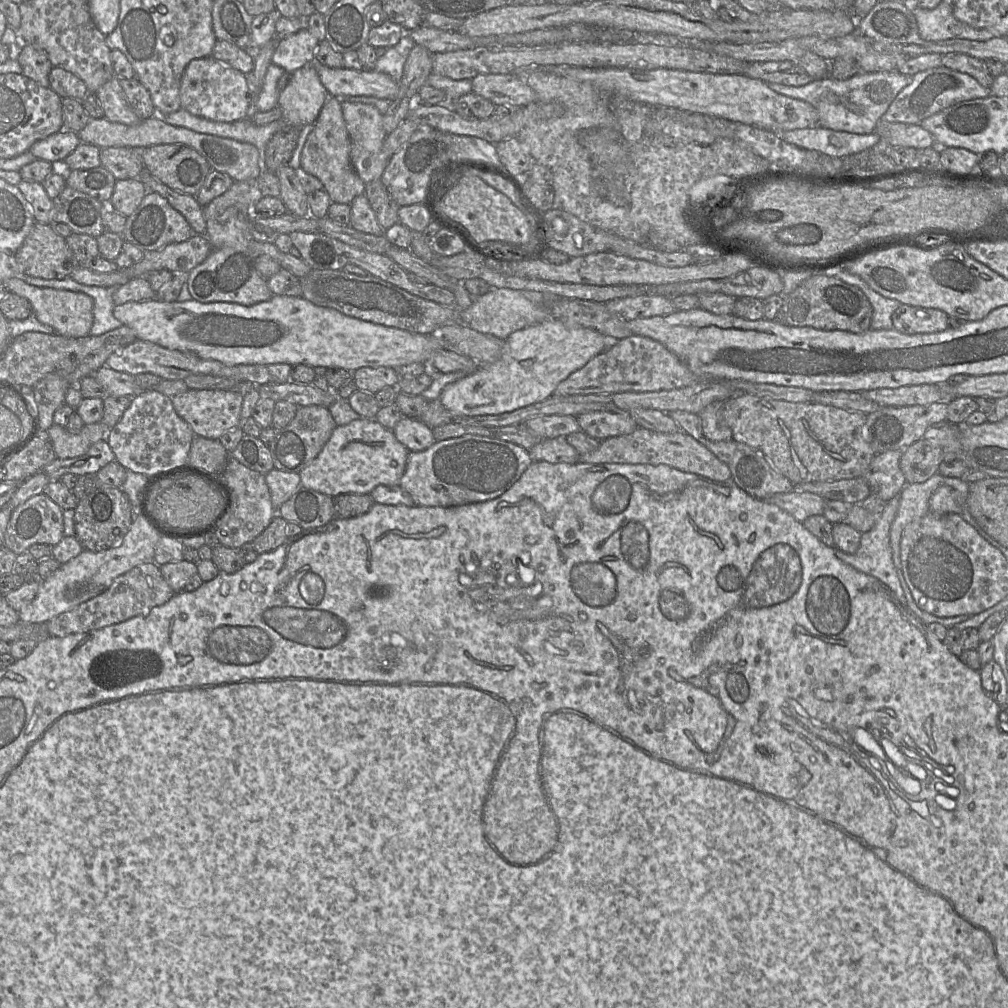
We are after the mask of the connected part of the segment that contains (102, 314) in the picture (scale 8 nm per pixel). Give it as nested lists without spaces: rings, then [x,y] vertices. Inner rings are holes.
[[[22,275],[22,280],[35,287],[51,288],[80,292],[93,299],[93,325],[90,335],[99,336],[121,326],[124,326],[113,315],[116,306],[113,301],[114,288],[88,286],[72,280],[70,277],[62,280],[45,280],[33,276]]]

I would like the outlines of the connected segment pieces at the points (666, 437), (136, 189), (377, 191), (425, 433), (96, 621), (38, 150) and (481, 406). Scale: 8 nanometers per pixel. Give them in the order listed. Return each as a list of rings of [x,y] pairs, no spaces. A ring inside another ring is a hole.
[[[638,427],[630,434],[610,437],[600,441],[598,448],[580,456],[579,462],[585,464],[662,464],[682,472],[698,475],[713,482],[727,482],[731,480],[729,467],[706,447],[682,431],[661,433]]]
[[[140,178],[116,180],[107,208],[128,217],[139,206],[147,191]]]
[[[381,179],[367,183],[364,194],[384,229],[387,230],[399,222],[398,212],[401,206],[389,194]]]
[[[404,417],[392,431],[409,451],[423,451],[436,442],[433,429],[418,419]]]
[[[155,562],[140,564],[117,577],[103,593],[48,621],[45,635],[64,637],[118,624],[135,616],[148,614],[152,608],[168,602],[174,594],[175,591],[164,579],[160,566]]]
[[[63,129],[45,139],[35,142],[29,149],[36,159],[48,162],[63,161],[81,143],[78,134]]]
[[[548,319],[512,333],[504,341],[497,361],[479,365],[472,373],[447,385],[439,400],[447,409],[466,416],[512,412],[550,398],[560,382],[610,345],[609,339],[594,330],[568,327]]]

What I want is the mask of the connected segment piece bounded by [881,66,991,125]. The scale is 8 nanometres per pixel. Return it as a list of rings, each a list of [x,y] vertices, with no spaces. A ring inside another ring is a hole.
[[[945,66],[930,68],[909,78],[909,83],[899,92],[881,120],[917,125],[924,119],[959,102],[986,98],[989,95],[991,95],[991,89],[983,87],[968,74]]]

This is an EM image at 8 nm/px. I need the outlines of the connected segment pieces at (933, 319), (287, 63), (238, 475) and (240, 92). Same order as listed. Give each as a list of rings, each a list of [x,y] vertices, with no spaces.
[[[901,304],[892,314],[893,329],[914,335],[945,331],[948,315],[939,309]]]
[[[305,27],[294,34],[280,38],[272,61],[286,72],[293,73],[315,60],[319,44],[319,40]]]
[[[231,454],[220,476],[229,488],[230,506],[214,532],[219,544],[230,548],[240,548],[245,543],[252,542],[265,530],[277,515],[277,509],[272,505],[265,475],[244,466]]]
[[[209,56],[191,60],[184,70],[180,106],[191,114],[208,120],[234,122],[250,117],[254,109],[254,94],[244,73]]]

